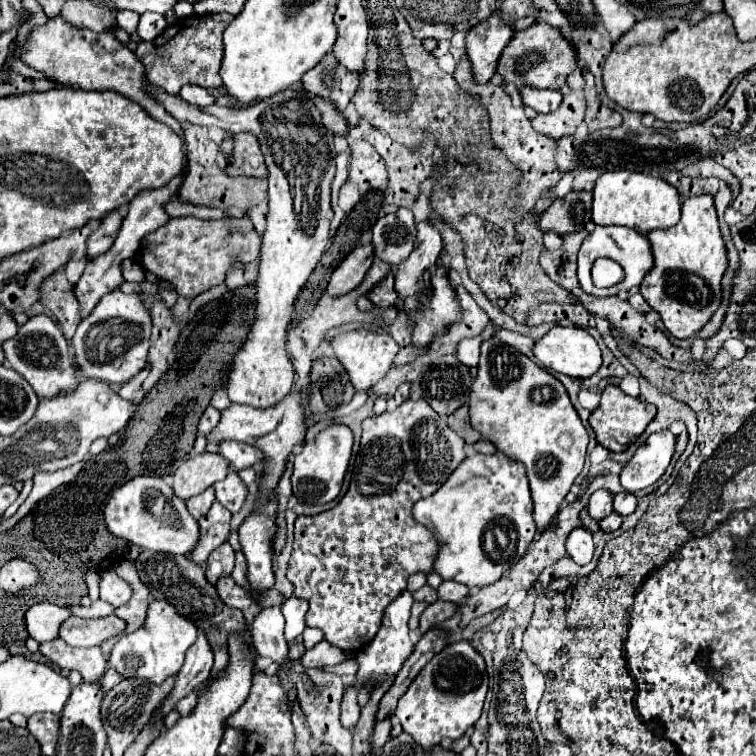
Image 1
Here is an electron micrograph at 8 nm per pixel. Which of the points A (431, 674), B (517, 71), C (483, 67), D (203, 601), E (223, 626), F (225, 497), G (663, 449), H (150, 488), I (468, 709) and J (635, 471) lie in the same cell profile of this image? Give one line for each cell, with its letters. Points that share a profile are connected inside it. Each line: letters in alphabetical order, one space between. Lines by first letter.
A I
B
C
D E
F
G J
H

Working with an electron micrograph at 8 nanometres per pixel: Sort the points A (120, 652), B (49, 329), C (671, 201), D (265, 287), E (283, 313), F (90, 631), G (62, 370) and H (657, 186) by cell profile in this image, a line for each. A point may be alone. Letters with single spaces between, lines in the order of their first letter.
A
B G
C H
D E
F

